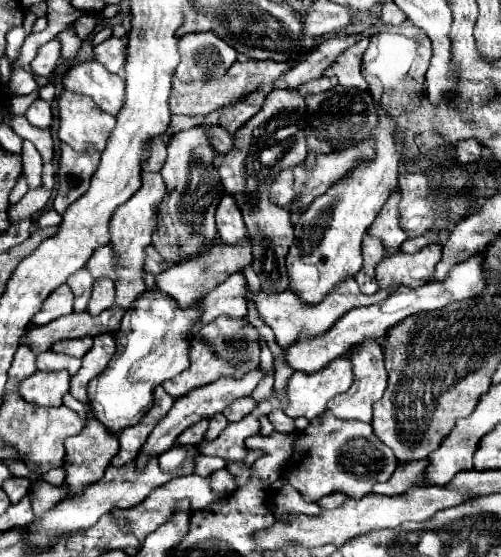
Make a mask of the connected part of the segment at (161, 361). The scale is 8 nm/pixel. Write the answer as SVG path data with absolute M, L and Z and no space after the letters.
M144 291L130 305L130 309L122 317L122 321L114 333L114 339L120 339L120 341L116 341L116 353L114 353L110 365L104 369L104 373L94 377L88 385L88 399L92 405L92 415L98 421L102 421L108 431L120 433L124 427L136 425L148 413L148 409L152 405L152 391L160 383L176 377L178 373L182 373L190 365L188 351L190 351L192 325L198 321L200 313L202 313L202 309L198 303L184 307L184 309L182 307L178 309L178 303L164 291Z

